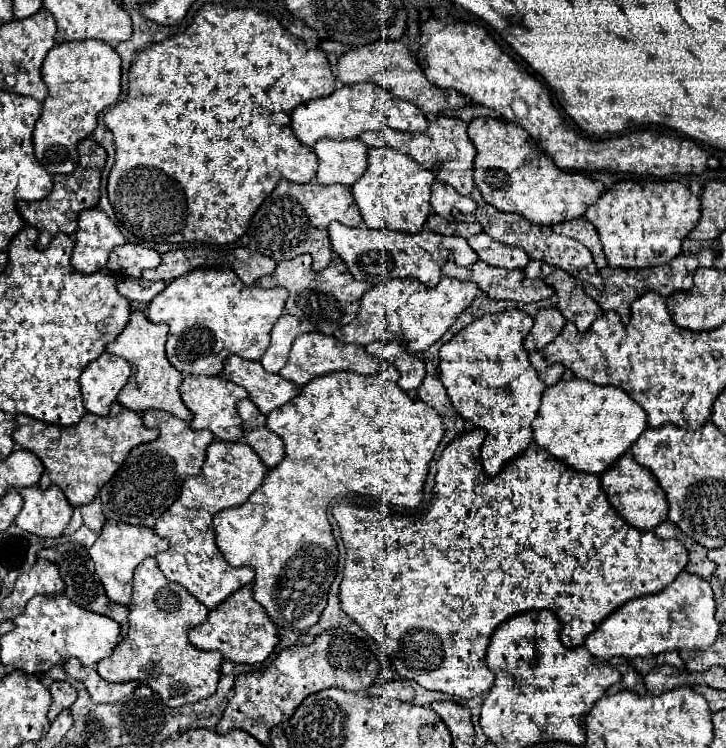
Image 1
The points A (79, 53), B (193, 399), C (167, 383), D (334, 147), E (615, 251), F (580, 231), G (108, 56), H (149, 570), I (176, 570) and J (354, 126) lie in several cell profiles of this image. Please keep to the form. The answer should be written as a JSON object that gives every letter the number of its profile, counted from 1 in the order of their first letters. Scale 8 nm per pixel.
{"A":1,"B":2,"C":3,"D":4,"E":5,"F":6,"G":1,"H":7,"I":8,"J":9}

